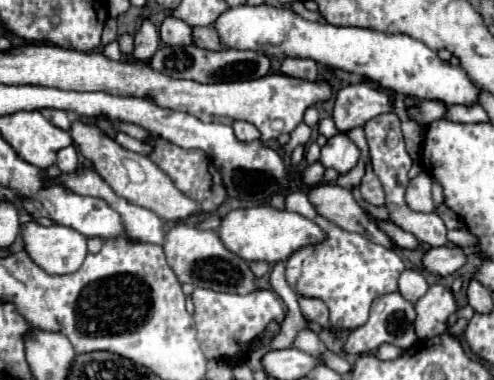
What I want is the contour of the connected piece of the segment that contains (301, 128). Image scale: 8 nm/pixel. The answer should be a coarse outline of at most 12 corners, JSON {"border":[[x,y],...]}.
{"border":[[304,122],[290,134],[290,142],[282,146],[290,154],[298,144],[306,144],[312,134]]}

